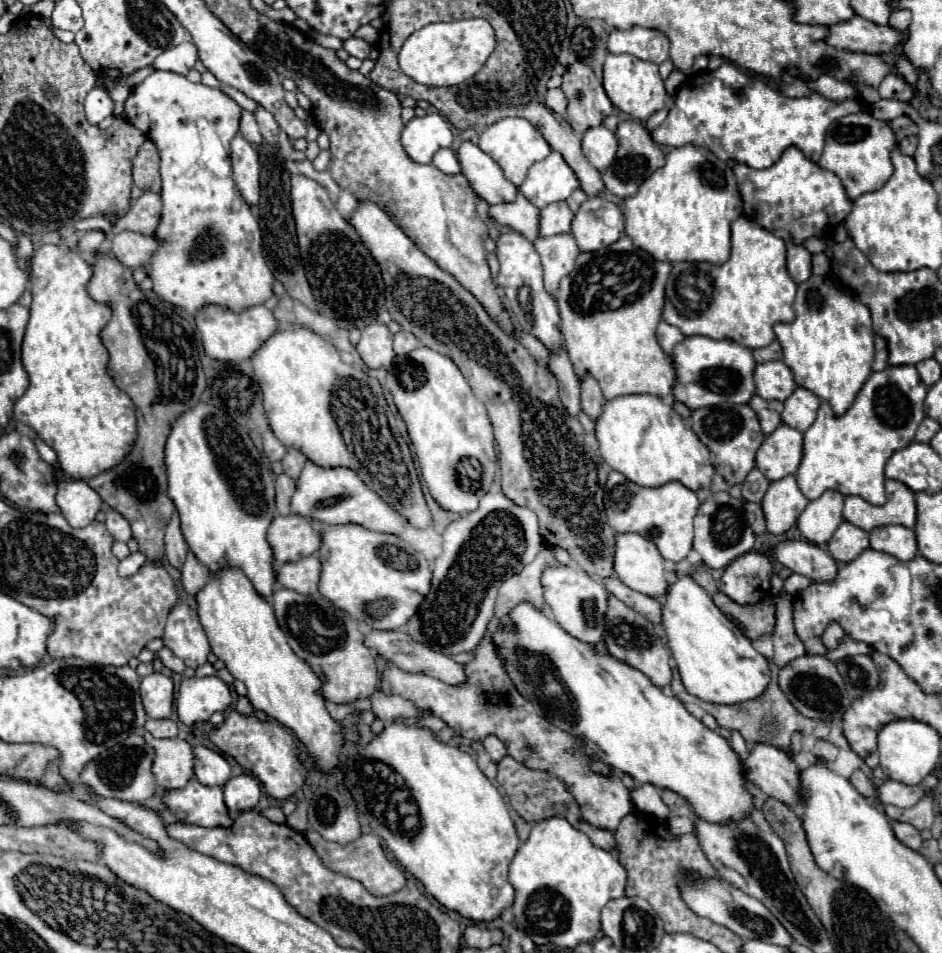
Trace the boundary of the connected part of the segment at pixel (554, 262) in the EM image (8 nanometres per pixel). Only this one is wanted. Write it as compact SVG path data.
M557 234L551 238L539 238L535 242L535 250L543 262L543 280L545 290L555 294L559 288L559 280L569 274L575 266L575 258L579 248L571 234Z

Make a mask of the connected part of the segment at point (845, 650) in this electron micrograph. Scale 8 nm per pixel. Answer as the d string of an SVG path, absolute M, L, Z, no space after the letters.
M845 634L837 648L833 648L833 650L827 650L827 652L825 652L825 658L829 658L831 662L837 662L837 660L841 660L841 658L845 658L845 656L869 654L869 652L871 652L871 648L869 648L865 642L857 642L857 640L853 640L851 636L847 636L847 634Z

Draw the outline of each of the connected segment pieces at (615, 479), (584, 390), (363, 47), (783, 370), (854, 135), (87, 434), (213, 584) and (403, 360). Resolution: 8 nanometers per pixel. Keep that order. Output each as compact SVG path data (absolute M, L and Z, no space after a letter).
M611 472L605 484L605 514L615 532L637 532L651 540L661 556L671 562L681 562L693 542L693 516L697 514L699 500L693 490L673 480L659 488L643 488L627 480L619 472Z
M583 374L579 382L581 382L581 408L587 412L591 420L595 420L601 414L601 408L605 402L601 388L591 374Z
M353 36L353 38L349 38L349 40L343 42L343 50L347 50L349 56L355 56L355 58L365 60L365 58L369 58L369 50L371 50L371 46L369 46L365 40Z
M771 360L757 364L755 368L757 394L765 400L787 400L795 390L795 380L791 370L781 360Z
M869 112L849 114L837 120L825 138L825 150L821 160L817 162L821 168L837 174L847 190L851 200L859 198L865 192L879 190L893 174L891 152L897 148L895 134L887 122L873 118Z
M47 244L47 246L41 246L39 250L35 250L35 254L31 256L29 260L29 266L27 266L27 278L29 278L29 284L31 284L31 296L33 296L33 302L31 302L31 318L29 318L29 324L25 328L25 338L23 338L23 368L27 370L27 376L29 376L29 388L27 392L15 402L15 408L13 408L13 418L27 424L29 428L33 428L37 432L37 436L47 444L51 446L57 456L59 456L59 464L63 468L63 472L71 478L91 478L91 476L97 476L113 466L117 466L117 462L121 462L125 458L125 454L131 450L133 442L135 442L135 436L137 436L137 426L135 426L135 410L133 410L133 402L131 398L117 390L117 386L113 384L113 378L107 374L107 350L105 346L101 344L99 340L99 332L103 330L103 326L109 322L111 318L111 308L107 304L99 304L95 302L93 298L89 298L85 286L93 274L93 268L89 262L85 262L77 252L73 250L67 250L67 248L59 248L59 246L53 246L53 244Z
M231 566L209 572L207 584L195 594L195 602L213 654L225 662L227 670L237 680L245 684L249 702L257 710L263 710L267 716L291 728L309 748L321 770L333 770L343 742L341 728L329 716L325 698L317 692L321 688L321 680L285 642L285 634L277 626L271 602L253 588L241 568Z
M431 348L397 356L387 374L387 388L405 420L421 476L435 502L449 512L473 512L497 470L493 426L483 402L475 398L455 362Z

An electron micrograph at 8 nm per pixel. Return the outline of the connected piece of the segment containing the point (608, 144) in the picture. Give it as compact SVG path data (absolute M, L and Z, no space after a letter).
M595 126L595 128L589 128L583 134L581 146L583 146L583 154L587 156L587 160L599 172L603 172L613 162L613 158L615 158L617 138L605 126Z

